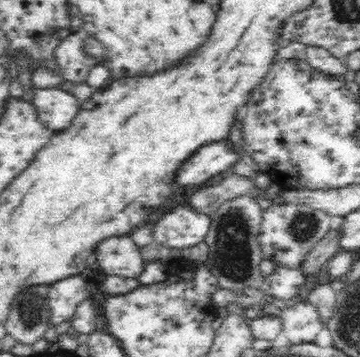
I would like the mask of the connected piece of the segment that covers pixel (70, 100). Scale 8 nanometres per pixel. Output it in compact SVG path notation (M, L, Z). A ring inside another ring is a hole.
M38 86L30 96L38 119L45 126L59 133L71 124L79 112L81 94L63 89L40 89Z

